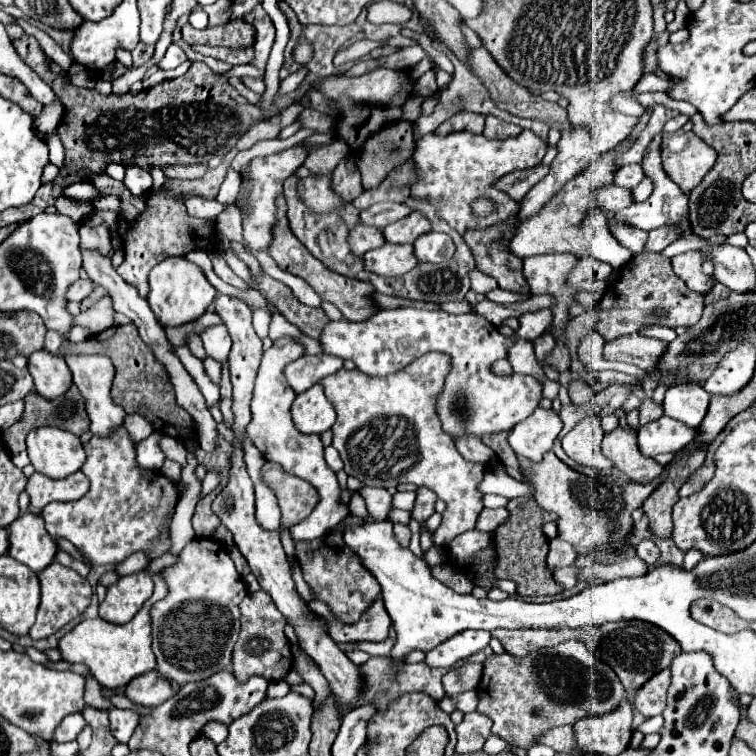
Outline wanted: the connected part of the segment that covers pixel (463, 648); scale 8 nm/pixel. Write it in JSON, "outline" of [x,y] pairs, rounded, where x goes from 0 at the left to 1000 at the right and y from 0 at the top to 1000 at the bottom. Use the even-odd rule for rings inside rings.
{"outline":[[[611,835],[611,840],[601,840],[601,845],[585,851],[574,861],[563,864],[566,882],[590,882],[595,885],[603,874],[622,869],[624,864],[640,858],[648,851],[646,835]]]}

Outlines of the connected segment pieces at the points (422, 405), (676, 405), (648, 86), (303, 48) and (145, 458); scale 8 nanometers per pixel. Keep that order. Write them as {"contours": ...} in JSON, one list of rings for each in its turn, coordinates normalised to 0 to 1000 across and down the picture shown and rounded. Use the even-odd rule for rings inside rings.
{"contours":[[[[563,467],[542,480],[537,491],[505,501],[489,499],[474,488],[450,488],[423,504],[447,549],[439,562],[439,589],[455,610],[455,623],[489,644],[519,647],[529,639],[548,639],[550,644],[574,647],[590,665],[585,692],[574,705],[579,724],[627,700],[630,684],[640,673],[630,642],[643,618],[616,612],[603,597],[601,583],[582,570],[579,552],[574,549],[574,525],[585,517],[590,491],[595,491],[593,478],[593,470]]],[[[897,507],[884,512],[876,536],[884,552],[921,567],[937,544],[937,533],[939,520],[934,520],[926,507]]],[[[860,97],[860,99],[852,99],[852,102],[844,107],[844,112],[841,112],[839,123],[854,123],[854,120],[878,120],[884,112],[886,112],[886,107],[884,107],[884,104],[873,104],[870,99]]],[[[406,53],[397,54],[388,66],[389,79],[399,87],[403,87],[407,82],[410,82],[414,73],[414,60]]],[[[204,570],[196,581],[190,581],[188,586],[180,589],[180,599],[183,599],[183,615],[188,620],[212,620],[217,612],[217,599],[212,594],[212,581],[214,573]]]]}

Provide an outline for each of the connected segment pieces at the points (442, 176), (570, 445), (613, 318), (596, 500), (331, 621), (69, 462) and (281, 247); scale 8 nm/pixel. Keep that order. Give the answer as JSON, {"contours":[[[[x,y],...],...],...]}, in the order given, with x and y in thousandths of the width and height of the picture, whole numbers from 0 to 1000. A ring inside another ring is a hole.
{"contours":[[[[693,171],[685,181],[653,187],[619,173],[595,176],[587,181],[577,176],[561,179],[550,187],[550,197],[545,205],[548,224],[553,229],[553,239],[542,247],[545,261],[563,263],[571,271],[577,271],[582,287],[590,295],[595,295],[608,311],[614,311],[616,303],[643,303],[685,282],[685,271],[669,255],[653,250],[651,242],[683,224],[709,221],[722,205],[722,197],[725,192],[698,171]],[[635,261],[651,263],[651,269],[656,269],[659,276],[653,276],[653,282],[648,282],[646,287],[627,287],[624,282],[619,282],[622,269]]],[[[780,549],[772,552],[754,573],[746,575],[743,591],[767,615],[778,615],[786,620],[807,620],[810,610],[799,604],[794,583],[796,583],[794,552]]],[[[847,335],[847,337],[839,337],[820,358],[815,374],[804,377],[794,401],[783,409],[783,411],[775,411],[765,419],[757,422],[757,427],[751,427],[749,438],[746,438],[746,448],[754,459],[754,467],[757,467],[757,485],[754,491],[762,496],[762,493],[772,493],[775,487],[767,475],[765,475],[765,456],[767,456],[767,448],[783,438],[794,440],[799,446],[799,451],[810,451],[810,448],[817,448],[817,446],[825,446],[825,443],[833,443],[833,440],[844,440],[849,433],[870,425],[873,430],[881,430],[881,433],[897,433],[897,430],[918,430],[923,427],[923,422],[929,419],[929,409],[931,409],[931,393],[913,385],[902,369],[897,369],[897,364],[892,364],[889,358],[889,351],[886,351],[886,343],[873,337],[873,335]],[[865,409],[881,409],[884,411],[884,419],[881,422],[865,422],[860,417],[860,411]]],[[[725,597],[717,612],[706,612],[696,604],[685,604],[685,610],[688,610],[688,620],[698,631],[698,639],[706,644],[709,665],[717,673],[733,676],[738,681],[738,710],[741,713],[759,718],[762,729],[770,734],[780,734],[786,724],[796,724],[802,729],[799,745],[810,745],[810,742],[841,734],[836,724],[823,724],[820,729],[807,729],[807,726],[825,721],[825,710],[836,700],[836,684],[833,684],[836,676],[852,665],[852,660],[870,644],[870,639],[876,639],[876,634],[881,631],[881,623],[860,639],[828,636],[828,652],[823,652],[823,642],[820,642],[820,649],[812,652],[812,647],[807,647],[804,639],[807,634],[817,628],[804,628],[804,631],[799,628],[788,634],[775,631],[754,620],[751,615],[746,615],[733,602],[733,597]]],[[[421,792],[405,796],[413,808],[421,808],[421,813],[426,813],[429,819],[434,816],[434,837],[439,840],[439,845],[444,851],[458,851],[458,848],[508,848],[513,843],[513,832],[516,832],[516,816],[513,808],[508,806],[505,792],[497,792],[484,808],[481,813],[460,827],[452,824],[450,819],[444,819],[439,813],[439,806]]],[[[77,565],[45,567],[37,575],[34,589],[42,618],[61,631],[90,631],[114,610],[106,581],[98,573],[82,570]]],[[[368,261],[368,300],[362,300],[362,316],[354,327],[354,335],[357,340],[368,348],[370,356],[386,361],[386,364],[394,364],[399,366],[402,372],[410,374],[410,380],[423,390],[423,396],[431,396],[437,401],[442,401],[455,422],[460,425],[484,425],[487,419],[492,419],[495,414],[500,414],[500,406],[497,401],[492,398],[492,388],[495,388],[495,380],[487,374],[487,372],[474,372],[474,369],[463,369],[463,366],[455,366],[439,356],[434,356],[426,345],[421,345],[394,316],[392,311],[384,306],[381,300],[381,287],[378,287],[378,263],[376,261]]]]}

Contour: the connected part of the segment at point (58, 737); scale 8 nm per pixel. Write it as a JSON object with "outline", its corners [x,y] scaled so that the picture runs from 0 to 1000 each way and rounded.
{"outline":[[[98,943],[98,946],[90,946],[82,956],[79,956],[79,962],[77,962],[77,967],[71,970],[71,980],[77,980],[77,983],[87,983],[87,980],[101,980],[101,975],[103,975],[103,970],[114,962],[116,956],[111,954],[111,948],[108,948],[108,943]]]}

